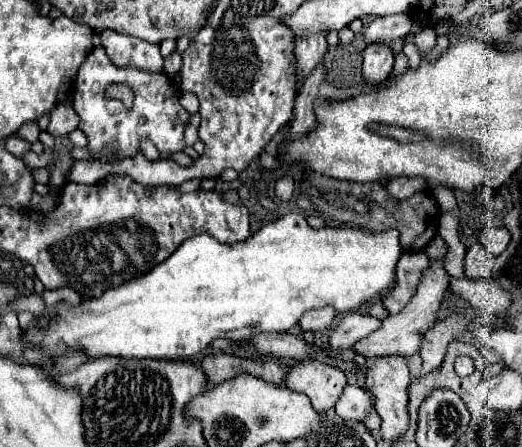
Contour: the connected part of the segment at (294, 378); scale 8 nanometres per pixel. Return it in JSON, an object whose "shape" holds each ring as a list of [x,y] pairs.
{"shape":[[[301,360],[287,366],[285,386],[309,396],[313,408],[323,414],[331,410],[345,386],[345,374],[319,360]]]}

